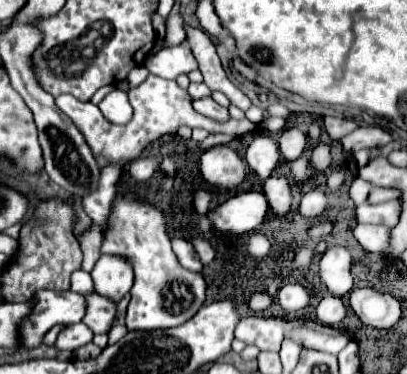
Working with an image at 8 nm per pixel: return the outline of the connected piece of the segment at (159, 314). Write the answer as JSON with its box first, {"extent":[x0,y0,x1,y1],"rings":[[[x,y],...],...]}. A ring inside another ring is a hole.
{"extent":[100,192,206,330],"rings":[[[116,192],[116,200],[112,202],[112,220],[108,220],[108,226],[102,232],[100,254],[120,256],[132,264],[134,286],[130,290],[132,300],[126,314],[128,330],[180,326],[200,310],[206,298],[202,274],[194,274],[180,266],[170,246],[164,212],[146,200],[134,200],[126,192]]]}

